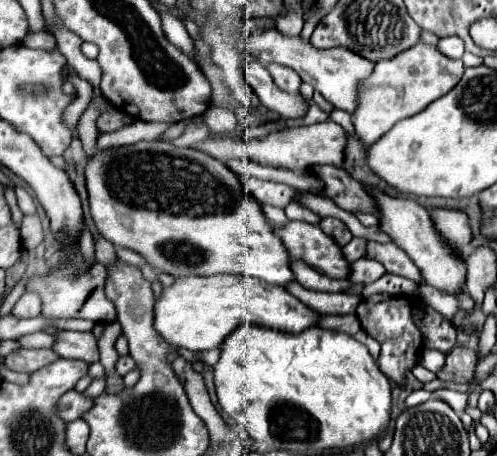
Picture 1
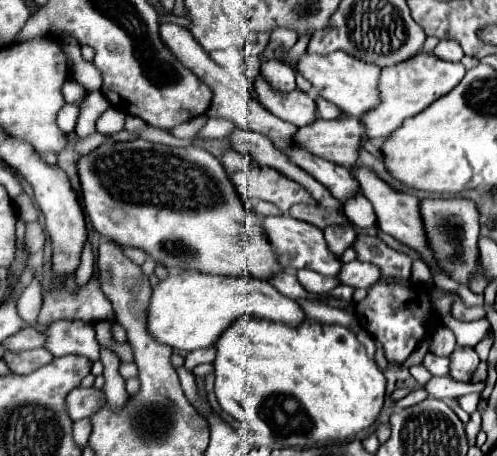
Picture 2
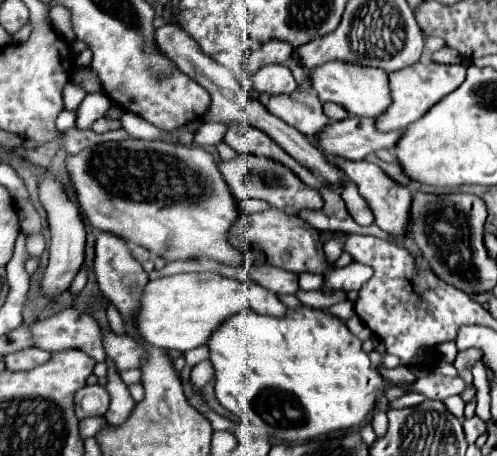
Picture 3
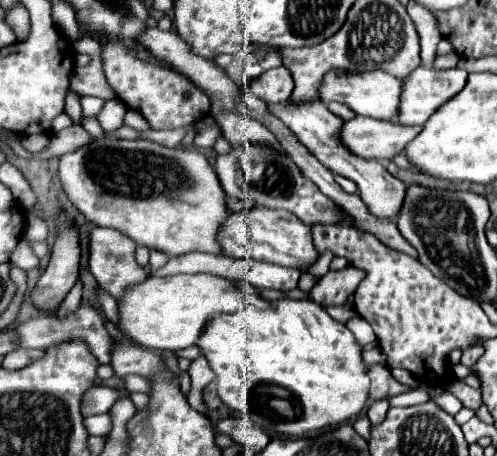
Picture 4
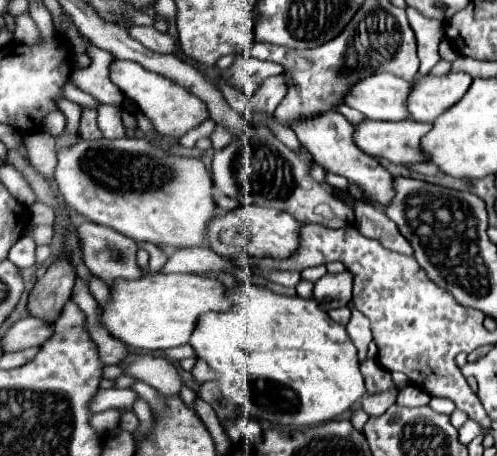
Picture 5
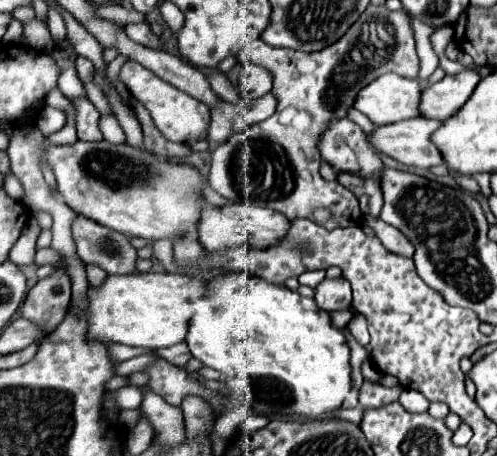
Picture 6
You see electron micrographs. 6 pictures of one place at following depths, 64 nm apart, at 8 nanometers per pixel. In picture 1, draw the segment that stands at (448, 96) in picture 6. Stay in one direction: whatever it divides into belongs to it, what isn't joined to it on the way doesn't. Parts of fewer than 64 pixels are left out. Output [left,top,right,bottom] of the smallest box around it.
[352,42,464,146]

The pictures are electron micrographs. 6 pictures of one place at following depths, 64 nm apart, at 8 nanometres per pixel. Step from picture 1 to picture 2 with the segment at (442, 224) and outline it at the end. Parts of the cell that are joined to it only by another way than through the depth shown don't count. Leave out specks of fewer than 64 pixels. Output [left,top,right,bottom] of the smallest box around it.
[420,198,480,284]

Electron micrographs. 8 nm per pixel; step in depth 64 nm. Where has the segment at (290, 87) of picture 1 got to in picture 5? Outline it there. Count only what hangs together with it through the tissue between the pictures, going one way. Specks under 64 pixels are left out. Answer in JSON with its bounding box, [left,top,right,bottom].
[250,74,288,112]

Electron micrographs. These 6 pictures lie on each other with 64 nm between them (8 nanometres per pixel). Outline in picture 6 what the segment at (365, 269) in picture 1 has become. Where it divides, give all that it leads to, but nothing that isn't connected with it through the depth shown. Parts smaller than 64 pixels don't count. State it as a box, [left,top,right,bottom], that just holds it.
[316,276,352,310]

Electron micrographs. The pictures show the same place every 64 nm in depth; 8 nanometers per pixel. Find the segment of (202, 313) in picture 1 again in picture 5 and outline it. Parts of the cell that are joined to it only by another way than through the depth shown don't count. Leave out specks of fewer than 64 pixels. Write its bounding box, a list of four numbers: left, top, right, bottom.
[102,274,232,350]

